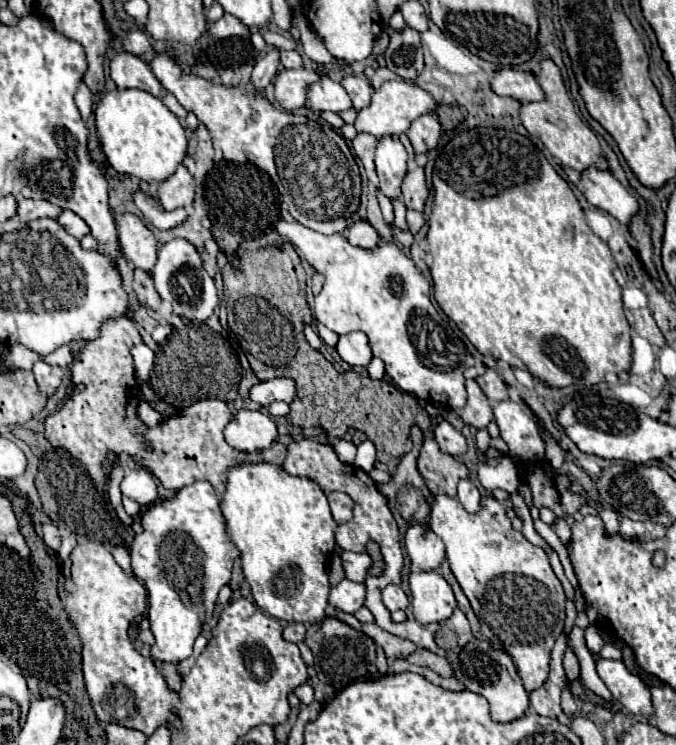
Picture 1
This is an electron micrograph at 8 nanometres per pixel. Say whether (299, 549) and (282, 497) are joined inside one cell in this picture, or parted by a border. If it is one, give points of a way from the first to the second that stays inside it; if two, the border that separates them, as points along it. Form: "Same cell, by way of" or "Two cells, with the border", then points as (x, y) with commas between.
Same cell, by way of (294, 511)

